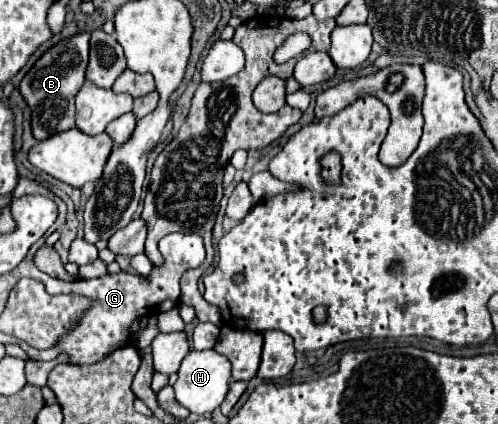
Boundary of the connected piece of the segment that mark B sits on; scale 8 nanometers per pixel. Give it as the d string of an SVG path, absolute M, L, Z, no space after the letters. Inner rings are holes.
M78 32L60 40L46 50L22 78L18 90L32 110L32 132L36 140L44 140L56 132L74 128L74 96L84 82L84 70L88 64L88 32Z

